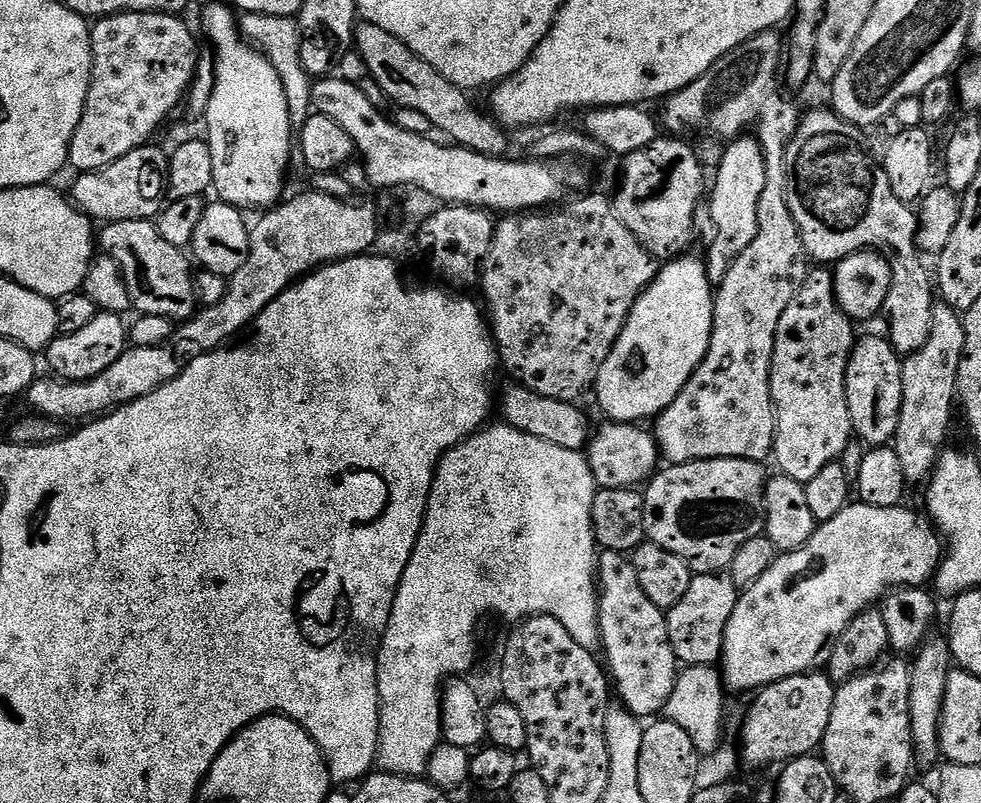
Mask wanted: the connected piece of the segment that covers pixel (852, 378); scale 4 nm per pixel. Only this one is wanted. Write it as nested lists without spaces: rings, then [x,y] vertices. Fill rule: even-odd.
[[[883,335],[857,339],[846,370],[846,402],[852,431],[865,445],[888,446],[896,439],[902,410],[902,357]]]

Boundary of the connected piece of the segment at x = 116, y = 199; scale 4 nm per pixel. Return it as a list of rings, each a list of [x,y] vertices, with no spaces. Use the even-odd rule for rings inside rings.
[[[152,147],[130,150],[126,158],[118,158],[118,162],[97,172],[79,173],[70,191],[72,203],[93,221],[109,224],[123,220],[152,220],[159,216],[168,191],[169,153]]]

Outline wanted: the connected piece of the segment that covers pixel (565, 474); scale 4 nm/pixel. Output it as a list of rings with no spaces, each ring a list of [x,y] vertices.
[[[507,422],[493,423],[491,426],[485,426],[480,431],[475,432],[473,436],[468,437],[461,444],[456,444],[448,453],[440,459],[440,465],[436,468],[436,475],[432,478],[432,489],[428,495],[428,505],[424,511],[424,521],[420,527],[418,534],[418,542],[414,546],[414,554],[410,554],[410,562],[406,566],[406,570],[402,574],[402,582],[396,591],[394,598],[394,606],[392,613],[388,615],[388,625],[384,631],[384,637],[380,639],[380,648],[376,652],[376,673],[378,674],[378,694],[380,695],[380,737],[378,738],[378,764],[385,772],[390,772],[394,776],[410,776],[420,778],[428,771],[428,763],[434,754],[434,750],[441,747],[442,737],[440,731],[440,700],[441,689],[444,687],[449,678],[460,678],[468,672],[476,664],[476,631],[480,628],[480,623],[483,622],[484,616],[501,616],[504,620],[512,620],[511,622],[519,622],[528,619],[529,616],[553,616],[558,618],[558,622],[562,622],[562,626],[566,626],[566,631],[569,632],[570,638],[574,638],[574,642],[578,642],[578,646],[582,646],[588,652],[593,654],[601,651],[602,645],[600,642],[600,602],[598,599],[598,545],[596,535],[592,529],[592,507],[594,506],[594,498],[597,494],[596,479],[588,465],[588,458],[584,452],[575,452],[574,450],[562,450],[562,446],[554,446],[550,442],[546,442],[542,438],[534,438],[525,432],[519,432],[517,428],[513,428]]]

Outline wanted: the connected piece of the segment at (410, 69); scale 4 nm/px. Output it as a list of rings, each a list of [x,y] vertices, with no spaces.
[[[367,22],[356,25],[354,50],[366,62],[366,70],[371,83],[376,83],[394,103],[408,112],[417,112],[425,116],[440,132],[445,132],[453,145],[470,148],[483,156],[507,157],[509,133],[491,115],[479,112],[468,101],[469,93],[465,89],[454,86],[430,66],[430,62],[422,62],[406,42],[398,42],[394,34],[382,30],[382,26],[374,26]]]

